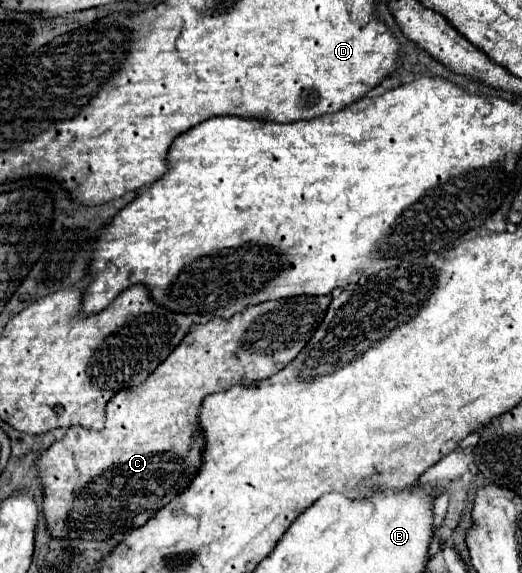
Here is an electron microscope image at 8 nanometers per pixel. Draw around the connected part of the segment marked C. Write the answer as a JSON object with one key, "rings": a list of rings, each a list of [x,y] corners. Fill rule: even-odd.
{"rings":[[[294,296],[294,298],[284,298],[284,300],[274,300],[274,302],[262,302],[258,306],[248,306],[244,312],[234,314],[228,320],[222,318],[212,318],[206,324],[196,324],[188,330],[188,336],[184,336],[184,340],[180,342],[180,348],[172,350],[172,356],[168,356],[168,360],[164,360],[164,364],[160,364],[160,368],[156,368],[156,372],[152,372],[152,376],[148,376],[148,380],[144,380],[144,384],[132,386],[132,388],[124,388],[120,394],[112,396],[112,400],[108,402],[106,408],[106,426],[98,432],[86,430],[86,428],[68,428],[64,438],[56,440],[38,460],[36,460],[36,468],[38,468],[38,476],[40,482],[44,486],[44,506],[42,506],[42,514],[46,518],[46,528],[48,534],[52,534],[52,538],[60,538],[60,540],[110,540],[112,536],[120,536],[124,532],[130,532],[142,524],[146,524],[164,504],[168,504],[174,496],[178,496],[194,478],[194,474],[200,468],[202,462],[202,446],[204,446],[204,438],[198,426],[198,408],[204,400],[204,396],[214,394],[214,392],[222,392],[228,390],[230,386],[236,384],[250,384],[250,382],[258,382],[262,378],[268,378],[272,374],[276,374],[278,370],[282,370],[290,360],[296,358],[296,354],[304,348],[304,344],[310,340],[312,332],[316,332],[318,324],[324,318],[324,312],[330,304],[328,296]]]}

